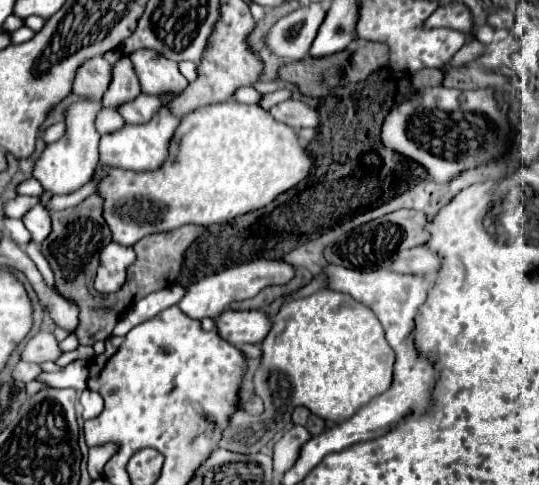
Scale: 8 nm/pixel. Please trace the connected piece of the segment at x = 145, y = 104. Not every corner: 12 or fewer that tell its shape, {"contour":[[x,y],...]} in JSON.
{"contour":[[140,92],[116,112],[128,124],[146,124],[162,106],[158,96]]}

